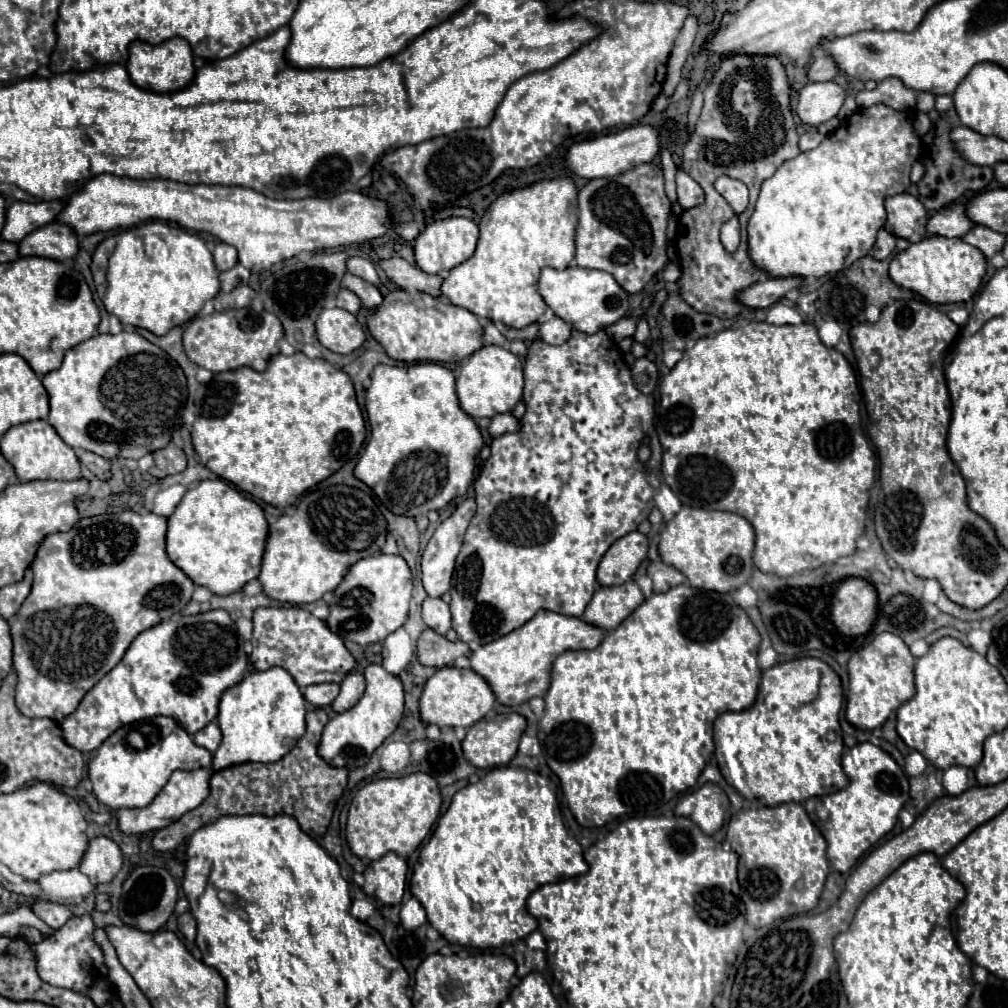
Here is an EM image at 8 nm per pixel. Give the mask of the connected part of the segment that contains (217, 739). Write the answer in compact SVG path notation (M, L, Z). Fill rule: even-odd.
M210 722L210 724L204 726L200 732L196 732L196 734L194 734L194 742L196 742L198 746L210 750L210 752L216 752L216 748L218 748L220 742L222 742L222 732L220 732L218 724L216 724L216 722Z

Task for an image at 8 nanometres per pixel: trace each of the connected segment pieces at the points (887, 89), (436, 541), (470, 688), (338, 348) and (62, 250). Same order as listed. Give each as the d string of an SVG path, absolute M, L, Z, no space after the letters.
M886 78L874 90L858 92L856 102L860 108L884 104L884 106L894 108L894 110L912 112L916 108L916 92L908 90L898 78Z
M466 498L462 504L458 504L456 512L446 518L438 528L436 532L432 534L430 542L426 544L424 548L424 554L422 554L422 584L424 584L424 590L428 592L428 596L432 598L440 598L444 592L450 590L450 582L452 582L452 572L454 572L454 562L456 562L456 556L460 552L460 546L462 546L462 538L464 538L464 532L472 520L476 512L476 502L472 498Z
M454 666L440 668L424 686L422 698L420 698L420 716L426 724L436 724L440 728L444 726L464 726L470 728L478 720L482 720L494 706L496 696L488 682L476 674L474 670L460 670Z
M324 308L318 314L314 326L320 344L338 354L350 354L366 340L366 334L356 316L342 308Z
M50 222L18 242L20 256L44 256L52 260L70 260L78 252L78 240L68 226Z

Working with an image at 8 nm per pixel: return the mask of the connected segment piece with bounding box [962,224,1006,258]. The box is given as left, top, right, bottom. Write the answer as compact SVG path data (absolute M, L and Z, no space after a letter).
M982 224L974 226L964 238L964 242L980 248L984 252L986 258L992 258L996 252L1000 252L1004 248L1004 242L1006 242L1006 236L1000 234L1000 232L994 232Z

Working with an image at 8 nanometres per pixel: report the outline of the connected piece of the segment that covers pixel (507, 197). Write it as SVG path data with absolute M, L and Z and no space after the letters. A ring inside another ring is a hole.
M552 178L540 180L520 190L510 190L498 196L480 220L480 240L476 252L462 262L460 266L450 270L450 276L442 282L442 294L454 304L462 306L476 316L488 318L492 322L502 322L512 328L524 328L538 318L546 310L546 302L538 292L538 276L544 266L568 268L574 260L576 246L576 224L578 224L578 190L572 178Z

